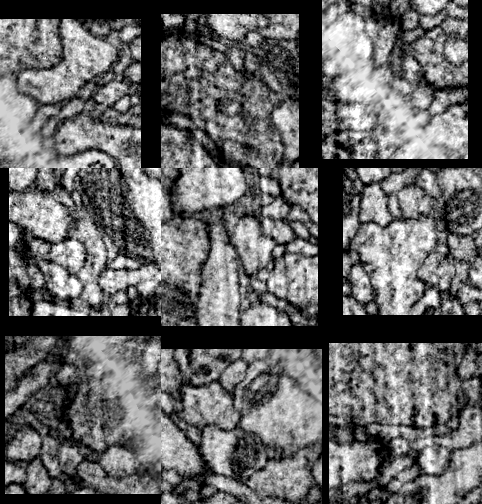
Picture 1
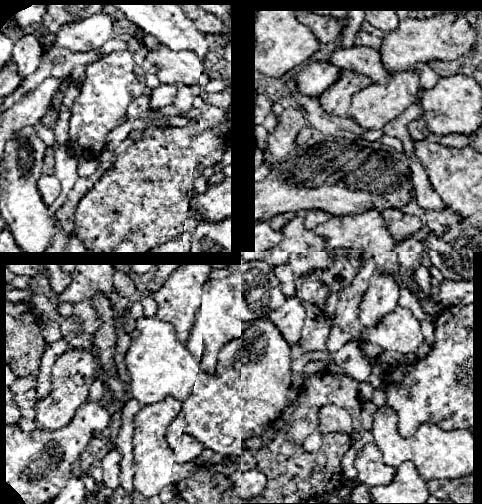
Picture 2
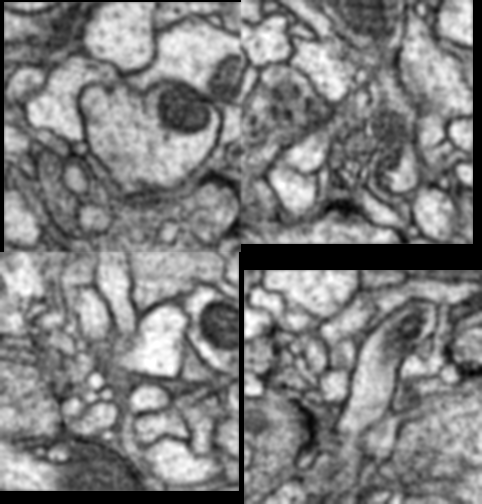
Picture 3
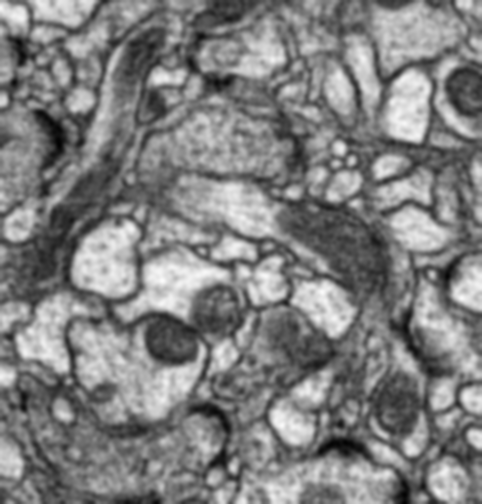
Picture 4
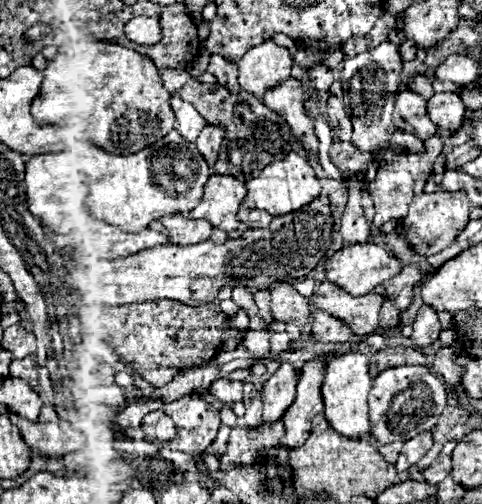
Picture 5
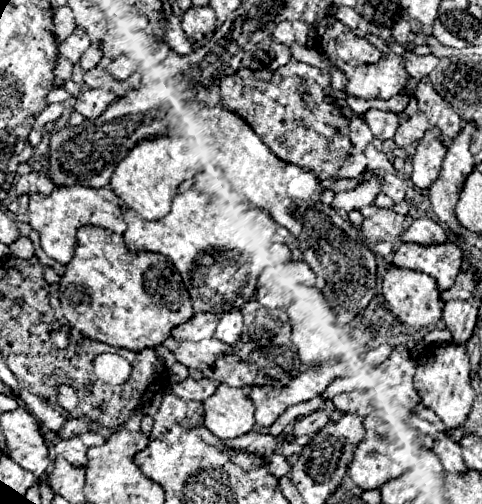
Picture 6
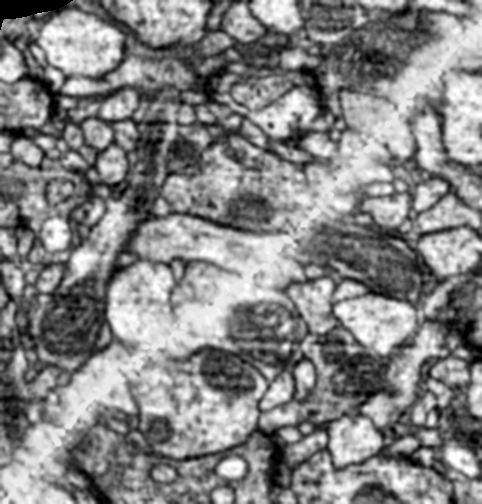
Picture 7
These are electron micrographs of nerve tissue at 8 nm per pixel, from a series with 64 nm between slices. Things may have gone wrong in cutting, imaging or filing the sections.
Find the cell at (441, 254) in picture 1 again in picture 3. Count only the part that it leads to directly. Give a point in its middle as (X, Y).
(379, 96)

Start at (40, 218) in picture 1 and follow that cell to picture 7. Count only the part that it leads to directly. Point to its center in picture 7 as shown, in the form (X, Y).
(453, 253)

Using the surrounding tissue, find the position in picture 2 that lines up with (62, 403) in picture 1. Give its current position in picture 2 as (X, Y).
(32, 309)

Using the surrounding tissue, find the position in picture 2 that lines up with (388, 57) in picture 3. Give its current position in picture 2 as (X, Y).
(423, 192)

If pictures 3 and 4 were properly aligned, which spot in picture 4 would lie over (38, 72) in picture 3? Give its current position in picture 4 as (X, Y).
(25, 303)

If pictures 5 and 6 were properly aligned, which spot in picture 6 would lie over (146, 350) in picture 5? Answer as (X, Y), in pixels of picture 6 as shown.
(299, 102)

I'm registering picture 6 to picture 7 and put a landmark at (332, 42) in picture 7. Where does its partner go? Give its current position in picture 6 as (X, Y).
(445, 48)

